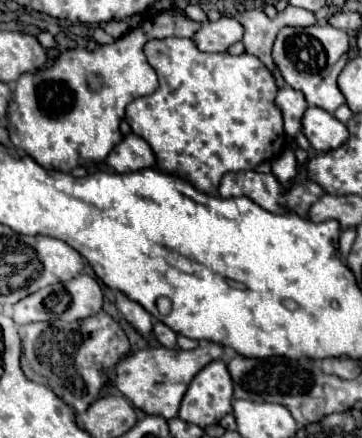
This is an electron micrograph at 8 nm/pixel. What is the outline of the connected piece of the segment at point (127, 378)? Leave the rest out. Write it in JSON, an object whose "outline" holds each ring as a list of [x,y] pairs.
{"outline":[[[205,341],[197,349],[167,349],[167,347],[149,347],[131,353],[121,361],[111,377],[111,383],[141,411],[147,415],[161,415],[165,419],[177,417],[179,403],[191,383],[191,379],[211,361],[221,359],[225,355],[225,347]]]}

